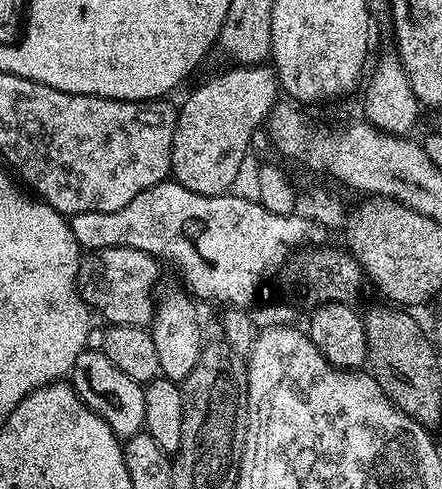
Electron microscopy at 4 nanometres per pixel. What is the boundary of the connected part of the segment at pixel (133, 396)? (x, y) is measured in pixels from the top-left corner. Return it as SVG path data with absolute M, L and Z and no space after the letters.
M88 349L81 353L81 357L77 357L69 382L88 409L97 413L97 417L101 417L120 440L126 441L144 430L144 384L133 381L129 373L121 373L121 369L117 369L117 365L113 365L113 361L109 361L109 357L105 357L101 349Z

